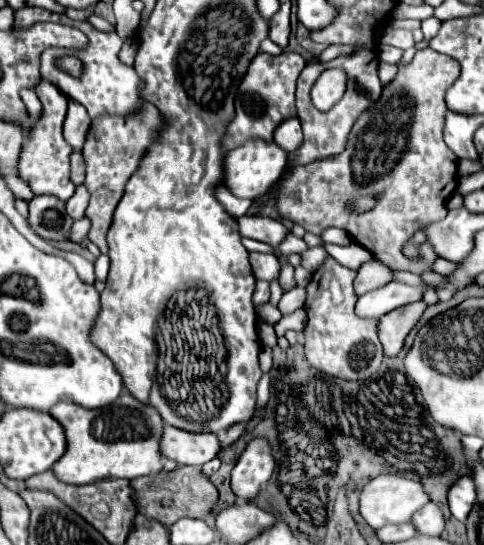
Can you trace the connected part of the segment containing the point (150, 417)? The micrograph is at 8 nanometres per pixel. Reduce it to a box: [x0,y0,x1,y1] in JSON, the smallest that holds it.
[51,391,165,485]

